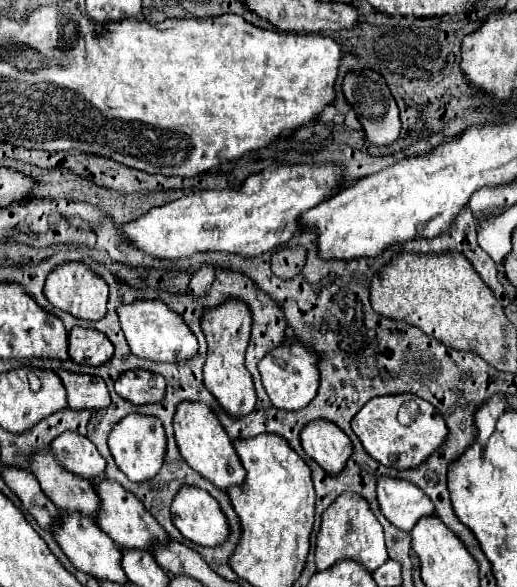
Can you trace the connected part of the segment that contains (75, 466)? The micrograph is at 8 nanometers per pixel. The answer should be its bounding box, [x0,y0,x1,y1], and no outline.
[51,432,105,480]

